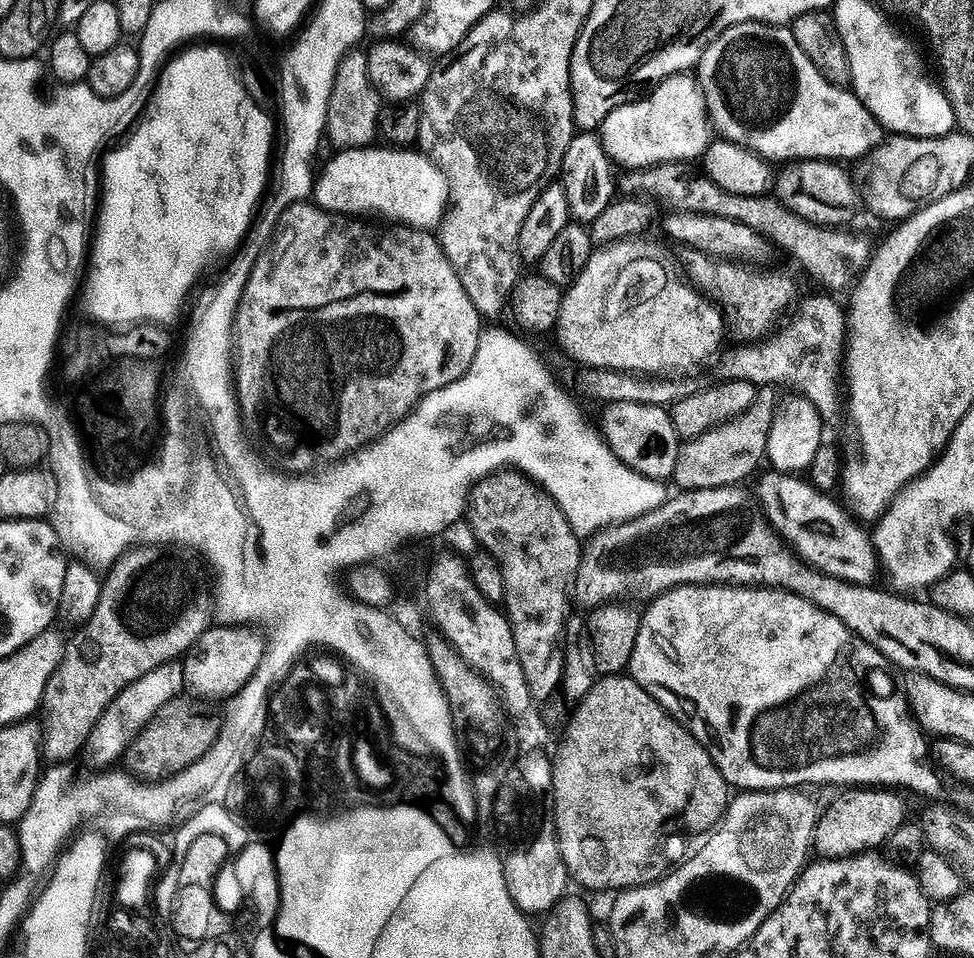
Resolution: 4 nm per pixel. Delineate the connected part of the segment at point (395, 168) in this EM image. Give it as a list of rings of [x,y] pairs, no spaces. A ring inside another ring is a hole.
[[[377,146],[337,151],[333,160],[319,173],[315,181],[314,200],[328,212],[338,212],[341,216],[353,218],[376,218],[385,216],[385,221],[400,226],[436,230],[443,225],[450,212],[450,185],[445,171],[432,159],[431,155],[420,150],[405,150],[400,146]]]

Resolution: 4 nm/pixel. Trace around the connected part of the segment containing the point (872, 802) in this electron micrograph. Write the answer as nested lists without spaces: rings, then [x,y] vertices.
[[[868,786],[865,787],[863,790],[848,790],[845,796],[840,796],[837,798],[836,801],[832,804],[832,810],[825,813],[821,819],[819,824],[816,827],[816,843],[814,845],[815,851],[819,853],[821,857],[824,858],[839,858],[842,856],[854,856],[862,852],[871,852],[873,850],[880,850],[883,849],[883,844],[887,845],[892,839],[894,839],[895,835],[898,834],[901,827],[904,824],[909,823],[910,816],[908,816],[908,804],[906,801],[903,800],[902,797],[899,796],[901,793],[896,790],[881,790],[879,787],[876,786]]]

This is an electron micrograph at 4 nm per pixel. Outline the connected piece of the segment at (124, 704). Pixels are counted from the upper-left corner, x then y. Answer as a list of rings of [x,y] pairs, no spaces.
[[[173,662],[158,666],[158,670],[146,674],[146,678],[138,678],[138,682],[126,686],[126,690],[122,690],[122,694],[118,694],[118,698],[110,702],[106,714],[102,714],[98,726],[92,731],[91,752],[100,760],[116,760],[119,756],[121,759],[125,750],[132,747],[140,731],[156,717],[158,710],[162,710],[162,706],[166,706],[183,693],[180,691],[184,688],[184,678],[186,680],[185,665]]]

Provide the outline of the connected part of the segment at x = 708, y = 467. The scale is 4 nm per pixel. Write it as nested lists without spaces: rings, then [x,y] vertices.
[[[772,386],[761,387],[756,404],[747,414],[697,440],[689,441],[683,447],[681,465],[674,477],[674,482],[681,491],[735,487],[755,472],[760,460],[762,462],[767,455],[771,428],[778,417],[775,392],[777,391]]]

